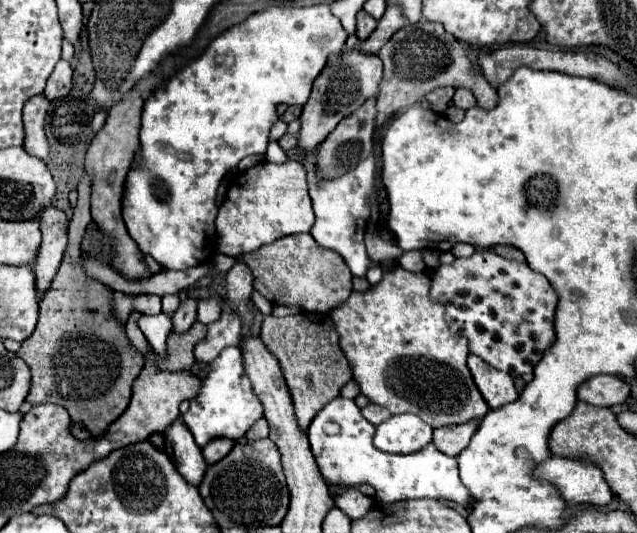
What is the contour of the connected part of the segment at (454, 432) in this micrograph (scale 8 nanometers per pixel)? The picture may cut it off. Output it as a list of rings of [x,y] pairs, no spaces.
[[[469,421],[463,425],[435,429],[433,431],[433,443],[441,453],[445,453],[449,457],[457,457],[469,445],[469,439],[475,433],[477,425],[479,425],[479,421]]]

